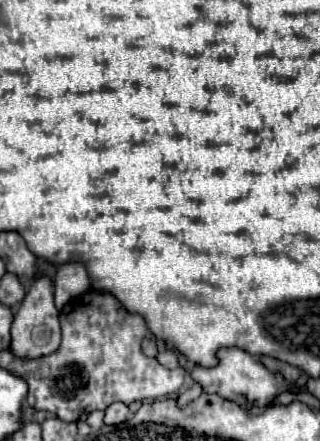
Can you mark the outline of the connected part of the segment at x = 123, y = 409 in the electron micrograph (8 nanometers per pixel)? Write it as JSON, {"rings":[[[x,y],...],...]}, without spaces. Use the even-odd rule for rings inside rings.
{"rings":[[[116,402],[116,404],[110,404],[110,406],[106,408],[106,418],[104,418],[104,422],[106,422],[106,424],[122,424],[122,422],[128,420],[128,416],[130,416],[128,406],[122,404],[122,402]]]}

